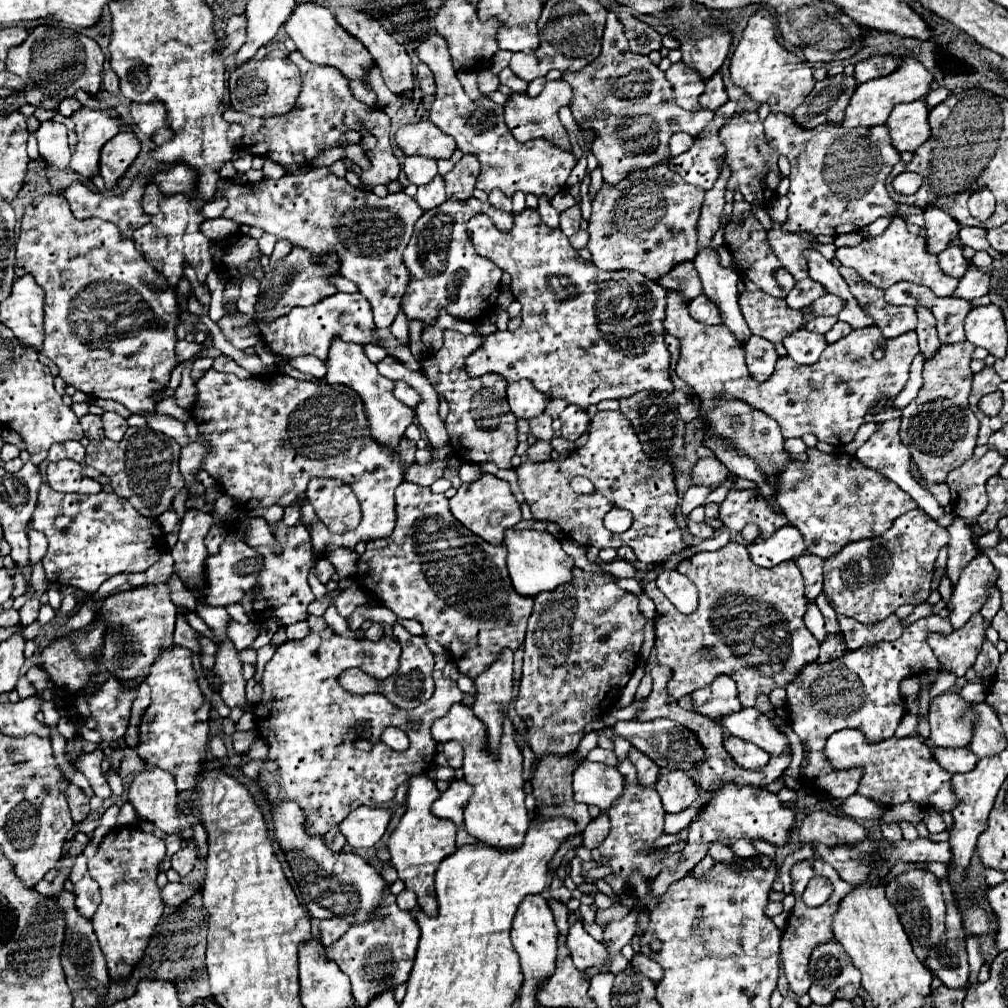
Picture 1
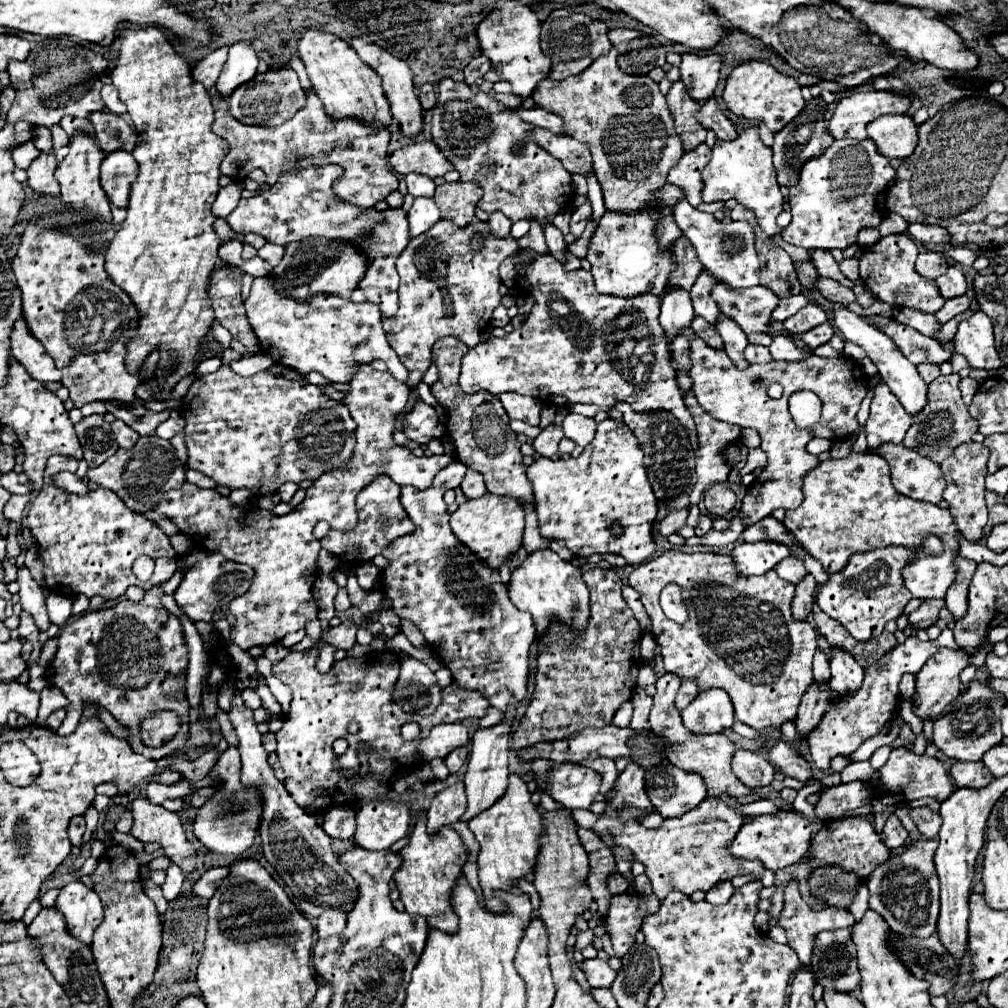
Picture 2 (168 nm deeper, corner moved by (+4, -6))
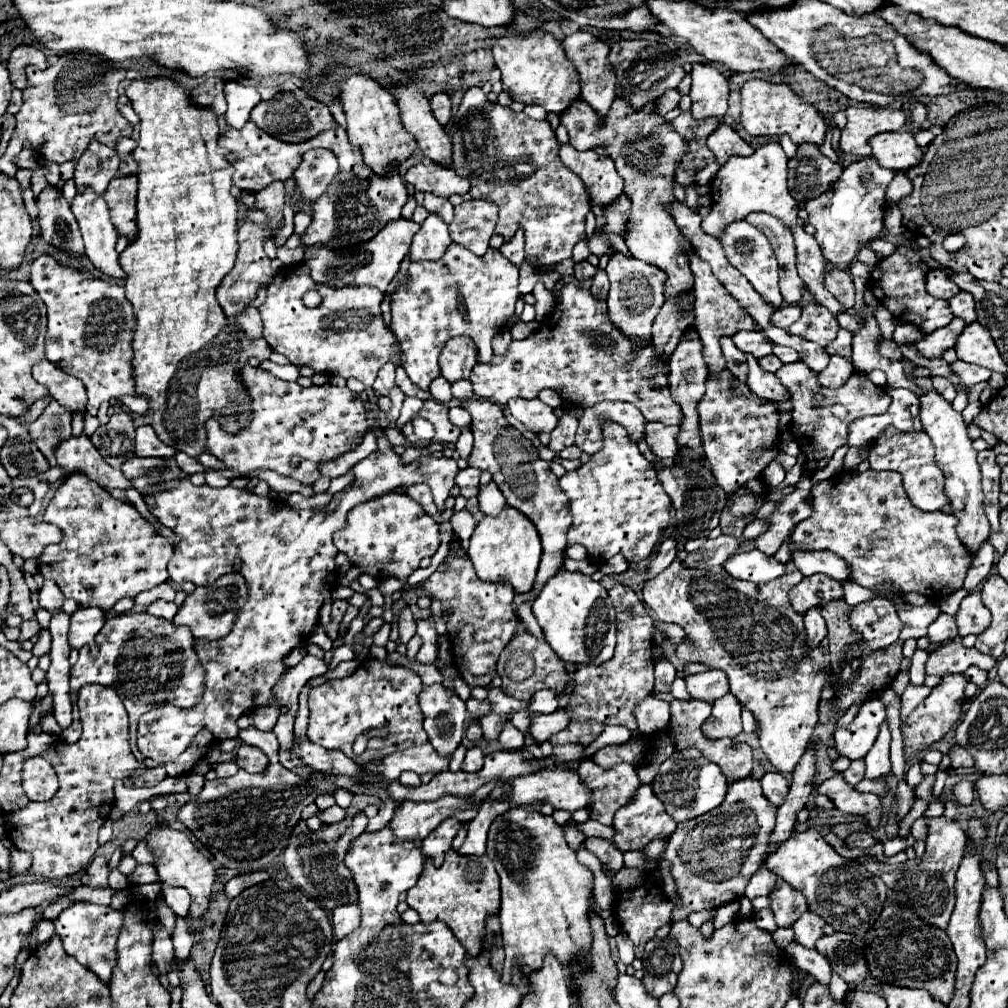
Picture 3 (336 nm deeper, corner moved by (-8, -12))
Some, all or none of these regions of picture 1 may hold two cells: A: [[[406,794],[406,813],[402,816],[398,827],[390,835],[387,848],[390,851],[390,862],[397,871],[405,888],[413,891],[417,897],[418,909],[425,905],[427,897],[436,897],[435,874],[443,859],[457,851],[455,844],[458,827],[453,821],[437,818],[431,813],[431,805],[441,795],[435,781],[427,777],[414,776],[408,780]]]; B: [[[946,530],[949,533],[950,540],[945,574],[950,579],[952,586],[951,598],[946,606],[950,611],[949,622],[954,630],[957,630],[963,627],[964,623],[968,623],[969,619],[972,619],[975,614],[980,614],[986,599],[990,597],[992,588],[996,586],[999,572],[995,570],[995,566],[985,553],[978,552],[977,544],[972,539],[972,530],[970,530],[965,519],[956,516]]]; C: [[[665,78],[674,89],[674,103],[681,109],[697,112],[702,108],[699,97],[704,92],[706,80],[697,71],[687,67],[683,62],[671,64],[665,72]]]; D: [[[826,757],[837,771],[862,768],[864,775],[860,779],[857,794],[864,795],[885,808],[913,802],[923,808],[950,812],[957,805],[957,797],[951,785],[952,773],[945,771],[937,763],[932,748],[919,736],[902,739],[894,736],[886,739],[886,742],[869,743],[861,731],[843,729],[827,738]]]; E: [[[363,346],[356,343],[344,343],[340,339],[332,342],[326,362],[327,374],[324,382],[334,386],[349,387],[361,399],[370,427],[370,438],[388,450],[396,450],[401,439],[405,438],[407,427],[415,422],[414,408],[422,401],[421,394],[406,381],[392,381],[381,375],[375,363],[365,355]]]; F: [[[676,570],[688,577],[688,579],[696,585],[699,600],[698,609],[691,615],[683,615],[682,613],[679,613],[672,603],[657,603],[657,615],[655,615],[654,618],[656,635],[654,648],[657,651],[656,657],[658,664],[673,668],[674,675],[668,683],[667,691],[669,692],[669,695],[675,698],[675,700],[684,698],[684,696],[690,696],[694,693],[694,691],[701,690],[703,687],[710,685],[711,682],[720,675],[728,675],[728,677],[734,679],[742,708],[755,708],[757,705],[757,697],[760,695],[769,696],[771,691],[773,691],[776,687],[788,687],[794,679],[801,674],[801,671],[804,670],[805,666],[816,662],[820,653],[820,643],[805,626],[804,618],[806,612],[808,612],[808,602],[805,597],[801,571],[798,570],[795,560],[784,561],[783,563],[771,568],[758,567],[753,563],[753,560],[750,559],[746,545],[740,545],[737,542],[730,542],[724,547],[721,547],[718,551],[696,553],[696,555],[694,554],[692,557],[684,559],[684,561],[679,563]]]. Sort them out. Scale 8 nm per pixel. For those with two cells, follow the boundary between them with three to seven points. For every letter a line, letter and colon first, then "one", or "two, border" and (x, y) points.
A: one
B: two, border (978, 552), (960, 572), (957, 582), (952, 588)
C: one
D: one
E: two, border (396, 382), (393, 393), (397, 398), (413, 408)
F: one

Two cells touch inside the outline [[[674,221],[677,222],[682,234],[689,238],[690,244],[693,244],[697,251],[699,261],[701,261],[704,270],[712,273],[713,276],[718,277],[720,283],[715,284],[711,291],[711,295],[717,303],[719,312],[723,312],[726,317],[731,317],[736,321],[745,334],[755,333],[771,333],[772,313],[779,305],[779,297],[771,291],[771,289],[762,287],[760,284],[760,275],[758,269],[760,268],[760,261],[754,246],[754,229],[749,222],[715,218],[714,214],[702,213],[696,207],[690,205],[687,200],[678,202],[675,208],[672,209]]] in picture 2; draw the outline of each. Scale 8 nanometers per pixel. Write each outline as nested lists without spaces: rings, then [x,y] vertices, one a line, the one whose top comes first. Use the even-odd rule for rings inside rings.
[[[687,200],[678,202],[672,213],[682,234],[689,238],[690,244],[697,251],[704,270],[718,277],[720,282],[738,290],[760,284],[760,261],[754,246],[754,229],[749,222],[715,218],[714,214],[702,213],[691,206]]]
[[[720,282],[715,284],[711,295],[719,312],[736,321],[747,336],[771,333],[772,313],[779,305],[779,297],[771,289],[757,284],[738,290]]]

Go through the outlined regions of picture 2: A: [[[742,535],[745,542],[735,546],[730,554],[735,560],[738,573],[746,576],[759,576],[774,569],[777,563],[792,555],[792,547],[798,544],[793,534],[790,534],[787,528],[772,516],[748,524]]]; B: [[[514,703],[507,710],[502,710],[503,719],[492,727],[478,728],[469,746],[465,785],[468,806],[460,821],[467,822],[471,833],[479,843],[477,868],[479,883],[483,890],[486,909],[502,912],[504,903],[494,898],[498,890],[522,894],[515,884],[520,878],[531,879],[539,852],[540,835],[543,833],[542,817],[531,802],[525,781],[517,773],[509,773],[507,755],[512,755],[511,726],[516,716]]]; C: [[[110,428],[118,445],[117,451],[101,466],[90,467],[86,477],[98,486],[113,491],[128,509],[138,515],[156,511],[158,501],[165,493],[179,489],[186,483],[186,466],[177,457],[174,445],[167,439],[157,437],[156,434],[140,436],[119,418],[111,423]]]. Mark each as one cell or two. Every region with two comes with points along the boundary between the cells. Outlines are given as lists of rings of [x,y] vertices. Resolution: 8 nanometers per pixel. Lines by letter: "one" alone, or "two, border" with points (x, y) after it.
A: two, border (745, 542), (774, 540), (785, 544), (790, 549)
B: two, border (510, 773), (507, 776), (507, 785), (502, 794), (487, 808), (467, 822)
C: two, border (140, 436), (131, 447), (118, 448)

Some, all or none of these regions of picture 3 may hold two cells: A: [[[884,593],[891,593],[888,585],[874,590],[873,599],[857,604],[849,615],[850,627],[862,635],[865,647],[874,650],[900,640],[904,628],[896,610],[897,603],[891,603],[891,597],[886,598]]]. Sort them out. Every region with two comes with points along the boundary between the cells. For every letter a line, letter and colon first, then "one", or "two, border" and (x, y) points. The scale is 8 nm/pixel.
A: one

